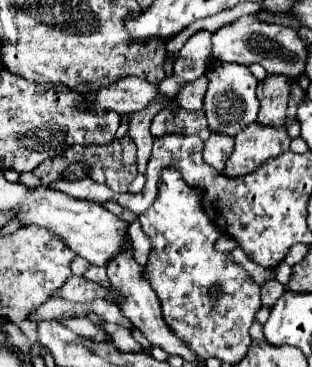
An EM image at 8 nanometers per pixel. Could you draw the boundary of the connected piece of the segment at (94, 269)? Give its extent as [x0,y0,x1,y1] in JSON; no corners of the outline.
[85,265,111,289]

